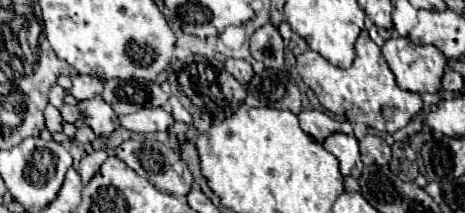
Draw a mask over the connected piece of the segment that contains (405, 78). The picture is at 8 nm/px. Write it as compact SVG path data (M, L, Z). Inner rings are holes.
M390 38L382 46L382 54L384 54L390 70L394 72L396 82L398 82L400 88L416 92L416 94L424 94L424 92L434 94L434 92L438 92L442 88L440 80L444 76L446 58L438 48L434 48L434 46L418 46L410 38Z

